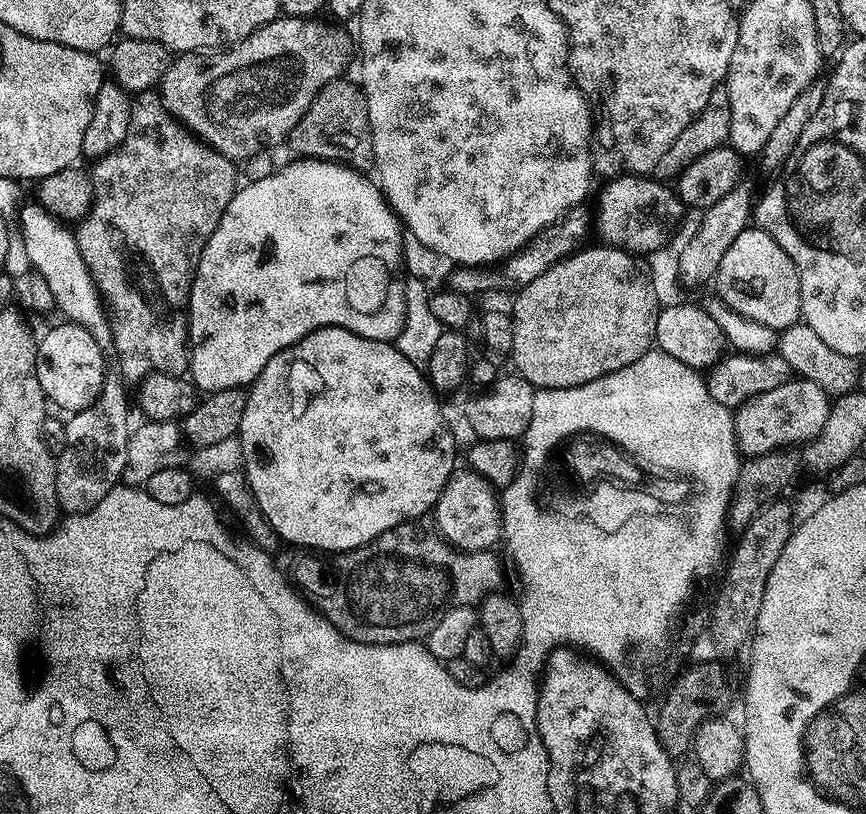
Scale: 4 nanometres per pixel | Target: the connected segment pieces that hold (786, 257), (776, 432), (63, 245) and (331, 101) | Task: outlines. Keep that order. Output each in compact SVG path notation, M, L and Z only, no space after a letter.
M749 226L734 238L718 266L715 284L721 300L725 300L738 314L754 318L754 322L783 330L801 319L798 270L794 262L790 262L790 254L786 254L786 250L774 242L772 235L759 226Z
M789 378L772 390L750 397L735 409L736 445L748 458L803 445L813 440L822 426L826 426L832 403L829 392L822 386L803 378Z
M39 202L25 203L19 209L20 230L18 236L25 243L29 262L35 275L45 280L53 301L60 300L61 312L69 321L74 318L72 296L80 284L92 276L76 241L73 229L67 223L61 222Z
M348 78L332 80L322 86L314 102L310 102L306 114L302 114L294 130L290 130L286 144L296 151L297 157L329 160L331 164L344 164L347 168L355 168L357 172L367 173L375 165L376 155L363 87L356 82L351 84Z

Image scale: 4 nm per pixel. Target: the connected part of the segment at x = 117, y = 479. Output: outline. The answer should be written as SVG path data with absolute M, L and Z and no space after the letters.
M108 366L104 369L104 385L100 397L88 408L80 412L71 413L65 423L66 444L65 449L56 456L56 489L58 502L65 513L89 512L112 488L121 483L124 467L127 462L127 444L130 433L128 426L128 396L124 393L123 384L126 377L119 367Z

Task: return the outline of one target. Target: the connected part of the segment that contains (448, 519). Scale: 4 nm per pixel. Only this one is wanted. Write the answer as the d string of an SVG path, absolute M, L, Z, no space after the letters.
M457 470L446 482L434 509L435 531L462 552L495 549L502 540L502 504L497 489L471 470Z

